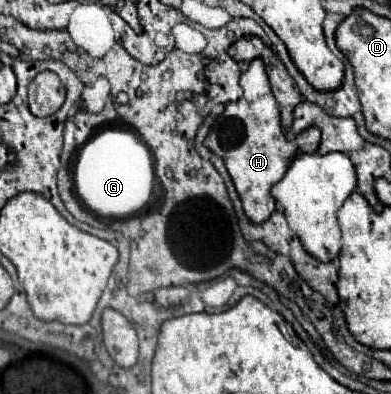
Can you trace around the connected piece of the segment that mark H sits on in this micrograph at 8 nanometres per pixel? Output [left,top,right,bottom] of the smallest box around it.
[204,58,320,224]

